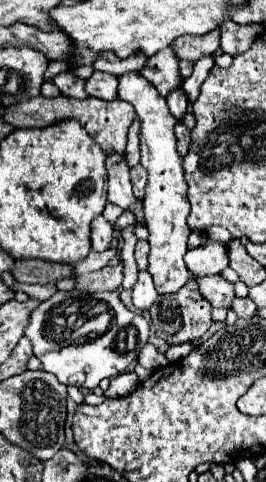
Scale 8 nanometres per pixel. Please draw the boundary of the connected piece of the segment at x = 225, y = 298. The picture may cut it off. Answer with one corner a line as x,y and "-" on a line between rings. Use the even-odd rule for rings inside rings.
205,275
205,277
195,277
199,291
211,301
213,307
231,307
231,301
235,297
233,283
225,281
221,275

